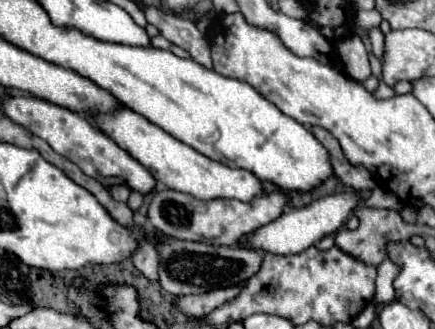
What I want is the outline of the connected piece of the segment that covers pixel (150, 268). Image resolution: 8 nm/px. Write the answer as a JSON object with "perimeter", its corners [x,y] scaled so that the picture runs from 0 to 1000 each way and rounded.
{"perimeter":[[[320,726],[315,757],[301,775],[310,812],[338,842],[338,848],[361,848],[361,805],[366,805],[366,775],[356,763],[356,751],[338,733],[338,726]]]}

